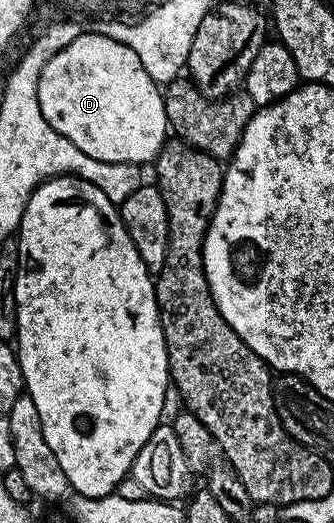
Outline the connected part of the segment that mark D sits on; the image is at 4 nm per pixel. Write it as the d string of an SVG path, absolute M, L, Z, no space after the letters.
M88 29L69 41L65 49L52 55L51 60L43 66L37 85L37 101L51 128L77 145L77 149L81 149L89 157L106 163L150 164L163 148L163 134L169 131L165 95L160 84L154 83L149 77L137 53L129 49L129 45L110 39L108 35L101 35L94 29Z

